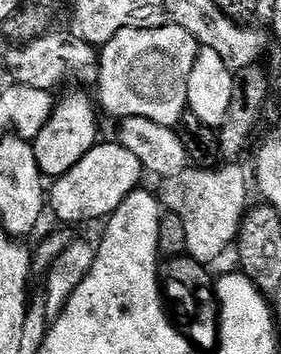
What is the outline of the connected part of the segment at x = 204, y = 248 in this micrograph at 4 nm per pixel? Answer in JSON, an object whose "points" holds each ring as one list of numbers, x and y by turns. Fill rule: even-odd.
{"points":[[227,163,223,169,217,171,203,171,190,167,179,172,178,175,169,176,160,180,158,199,164,210,173,213,183,222,187,230,187,239,190,242,189,255,196,259,203,266,211,265,217,260,221,253,234,244,243,216,246,214,249,202,247,203,247,179,248,172,239,166,239,163]]}

